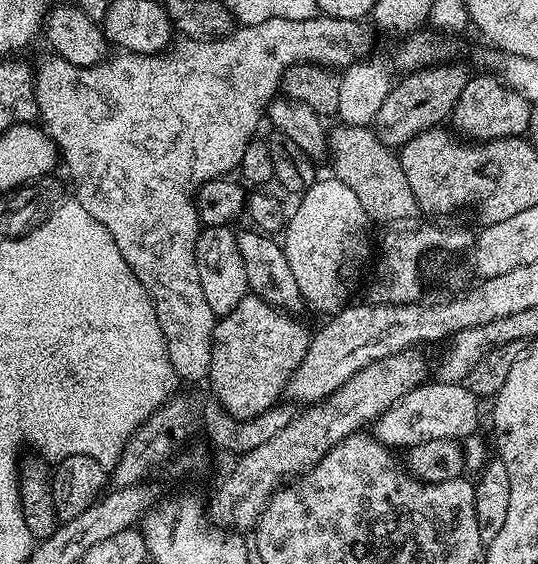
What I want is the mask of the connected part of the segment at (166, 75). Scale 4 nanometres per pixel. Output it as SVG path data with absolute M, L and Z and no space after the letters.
M316 16L309 20L265 20L265 24L253 24L252 26L240 25L238 28L226 34L223 38L208 38L206 40L183 40L180 41L180 46L177 44L172 45L170 48L164 50L162 53L157 54L134 54L128 52L116 53L116 58L108 57L102 62L96 63L94 66L78 66L71 64L69 60L65 60L58 56L50 56L44 60L40 66L35 70L35 99L39 105L39 115L44 127L49 131L51 138L54 139L56 147L61 151L62 165L67 165L67 170L71 173L71 178L75 181L75 195L74 201L81 204L81 208L85 208L85 212L89 212L89 216L93 216L93 220L97 220L104 230L107 230L113 236L113 240L117 244L117 248L121 252L121 256L125 256L125 264L129 264L131 274L137 276L137 280L147 282L147 289L151 296L151 302L154 304L154 310L157 312L158 324L162 330L162 336L166 341L166 347L169 348L170 363L173 364L174 372L182 381L197 382L201 379L203 381L210 375L212 364L212 337L215 334L215 324L217 315L213 312L210 305L206 301L205 292L201 285L201 276L199 275L199 265L197 264L197 256L195 255L195 245L199 239L199 231L201 229L201 221L199 219L199 209L195 207L195 196L199 193L199 189L205 185L209 180L214 178L221 178L230 175L232 172L238 171L241 164L241 156L245 156L245 148L256 137L255 129L259 126L259 121L262 123L265 118L265 111L267 106L275 97L280 93L283 85L283 73L289 68L293 68L299 62L316 62L318 66L330 66L332 68L346 68L351 66L357 61L366 59L367 54L371 50L371 34L363 27L364 23L359 20L345 20L344 18L329 18L326 16Z

